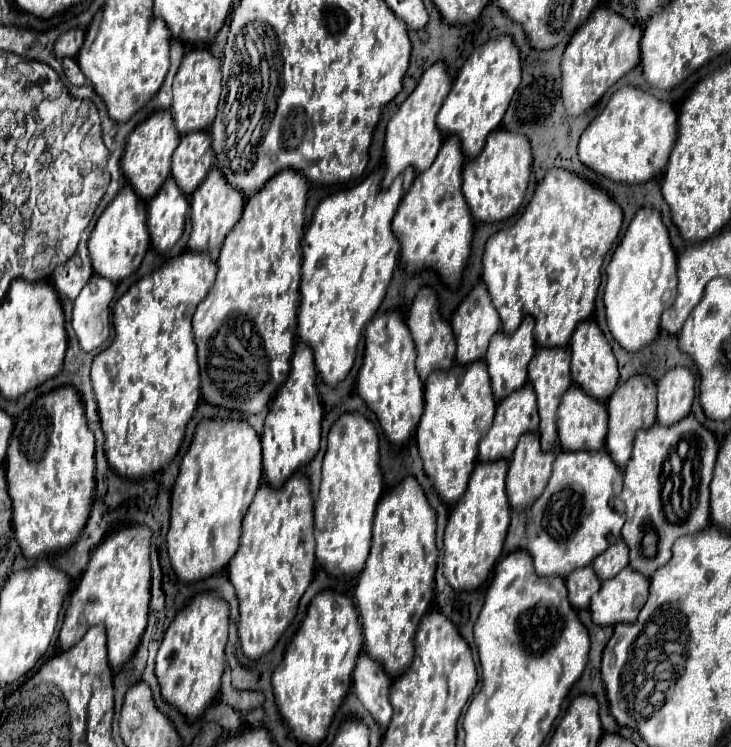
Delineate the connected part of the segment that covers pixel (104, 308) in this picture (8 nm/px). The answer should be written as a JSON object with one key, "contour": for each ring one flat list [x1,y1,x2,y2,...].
{"contour":[[95,273,75,299,73,329,77,333,79,345,85,351,93,351,107,341,111,333,109,315,113,295,115,285,109,279]]}

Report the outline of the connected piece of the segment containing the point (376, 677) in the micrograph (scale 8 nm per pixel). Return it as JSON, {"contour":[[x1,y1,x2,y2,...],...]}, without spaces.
{"contour":[[361,655,353,673,353,691,363,707,373,715,381,731,385,731,391,723,391,703,389,703,389,687,391,679,381,671,381,665,373,663,369,655]]}

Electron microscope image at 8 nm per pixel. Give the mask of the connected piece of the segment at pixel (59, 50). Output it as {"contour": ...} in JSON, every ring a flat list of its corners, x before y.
{"contour":[[69,29,55,43,55,55,57,55,57,59,75,57,77,51,81,49,81,43,83,43,83,31,81,29]]}

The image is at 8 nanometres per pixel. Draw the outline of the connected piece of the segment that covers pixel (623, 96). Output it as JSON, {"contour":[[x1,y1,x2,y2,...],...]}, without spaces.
{"contour":[[627,85,613,93,603,113,597,115,581,135,579,159,583,165,605,175,607,179,625,185,639,185,665,171,675,137,677,111,673,105]]}

